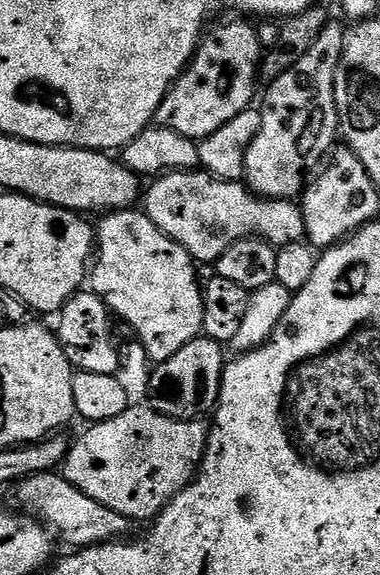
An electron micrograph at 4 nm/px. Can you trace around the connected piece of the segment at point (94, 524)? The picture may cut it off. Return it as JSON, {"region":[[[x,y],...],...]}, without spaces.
{"region":[[[57,470],[36,473],[17,484],[18,503],[25,514],[45,525],[59,540],[70,546],[70,549],[94,547],[97,543],[109,543],[121,540],[136,527],[135,520],[124,517],[100,501],[92,501],[76,485],[72,485]]]}

